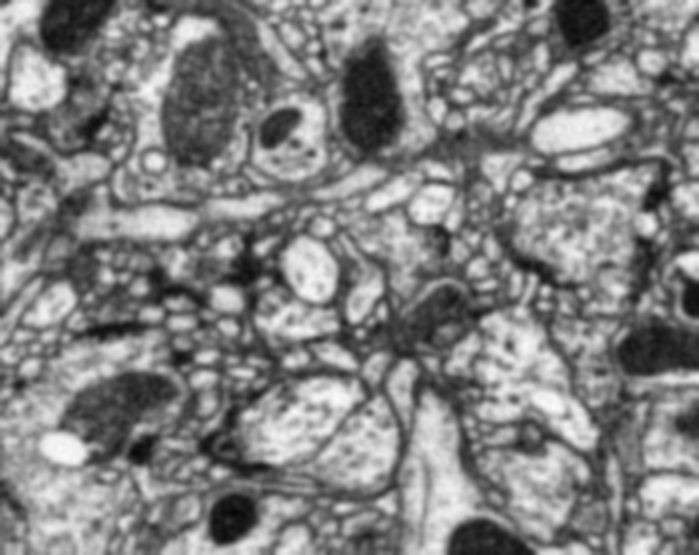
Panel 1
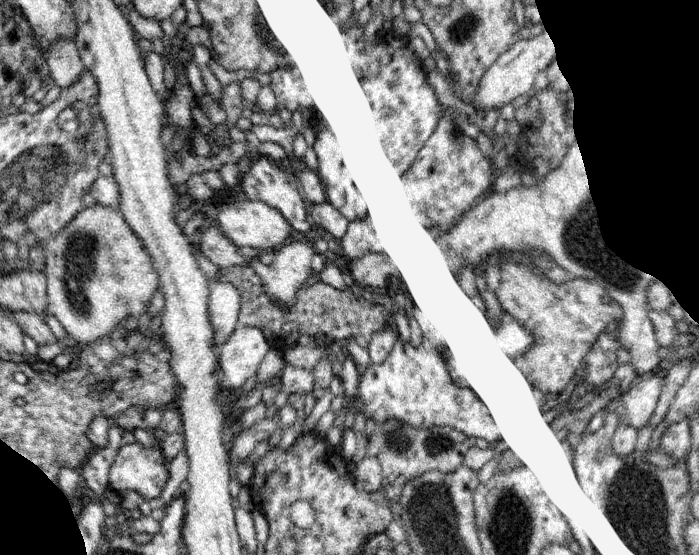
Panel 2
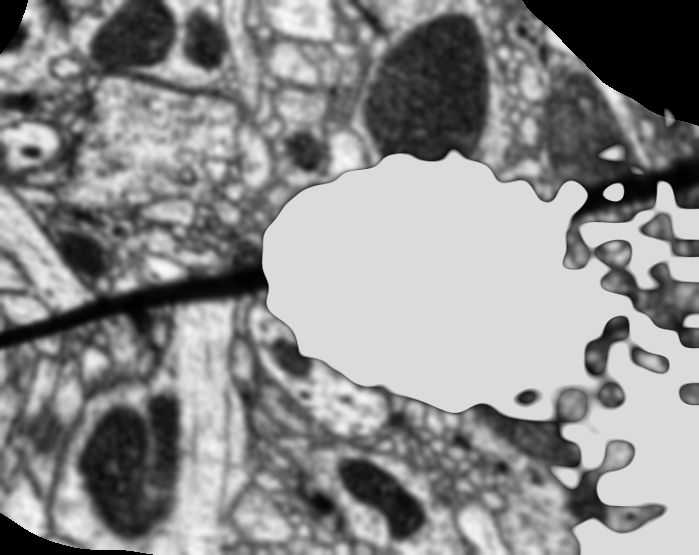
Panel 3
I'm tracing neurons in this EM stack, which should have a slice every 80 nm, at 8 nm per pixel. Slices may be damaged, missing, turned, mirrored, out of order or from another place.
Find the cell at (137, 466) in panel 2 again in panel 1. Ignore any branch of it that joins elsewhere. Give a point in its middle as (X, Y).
(479, 74)

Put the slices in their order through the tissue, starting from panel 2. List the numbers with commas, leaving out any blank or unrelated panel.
2, 1, 3

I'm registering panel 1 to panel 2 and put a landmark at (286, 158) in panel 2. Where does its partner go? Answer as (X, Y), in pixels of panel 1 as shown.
(267, 348)

